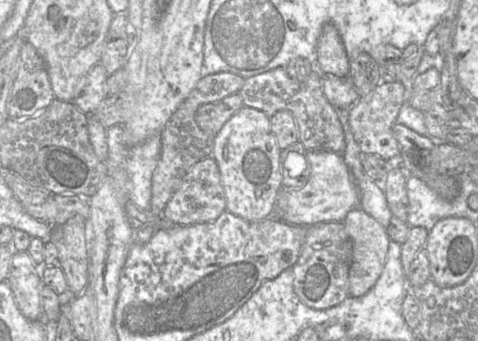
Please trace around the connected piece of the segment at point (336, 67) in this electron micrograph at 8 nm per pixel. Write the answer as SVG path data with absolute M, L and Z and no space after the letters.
M326 23L317 43L317 61L323 74L349 76L349 59L337 28Z

